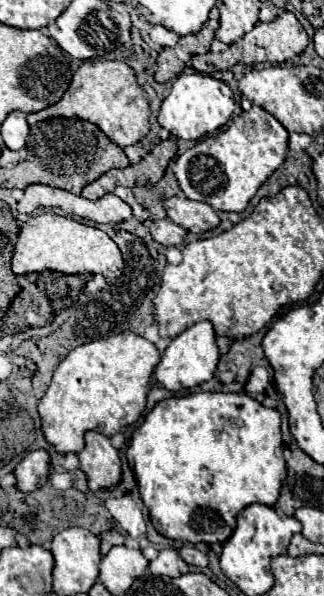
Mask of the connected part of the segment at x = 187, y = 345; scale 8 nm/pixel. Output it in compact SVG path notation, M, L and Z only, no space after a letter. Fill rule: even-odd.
M209 320L197 322L195 326L187 328L185 332L181 332L179 336L175 336L171 340L171 344L167 346L161 362L155 368L155 380L159 384L163 384L171 392L177 392L179 388L199 386L201 382L211 380L211 376L215 374L219 356L221 354L219 354L219 346L217 346L217 336L215 336L213 324Z

